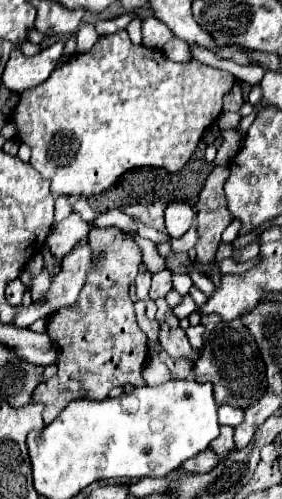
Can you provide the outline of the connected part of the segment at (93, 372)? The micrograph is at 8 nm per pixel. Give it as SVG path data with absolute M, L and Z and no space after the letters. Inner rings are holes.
M117 226L93 228L87 242L95 252L95 260L79 300L75 306L61 308L47 320L47 334L61 348L61 356L57 360L57 378L39 384L33 392L33 400L45 406L45 424L51 424L71 400L103 400L115 386L143 386L141 366L147 358L147 336L137 326L133 300L129 298L129 286L143 260L141 248Z

